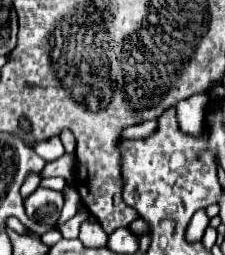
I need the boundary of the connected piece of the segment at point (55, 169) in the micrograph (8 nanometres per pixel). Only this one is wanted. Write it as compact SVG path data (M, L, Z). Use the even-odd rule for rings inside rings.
M64 154L62 158L48 162L42 170L42 178L50 178L50 176L62 176L66 180L72 180L74 174L74 166L76 166L76 158L74 154Z

